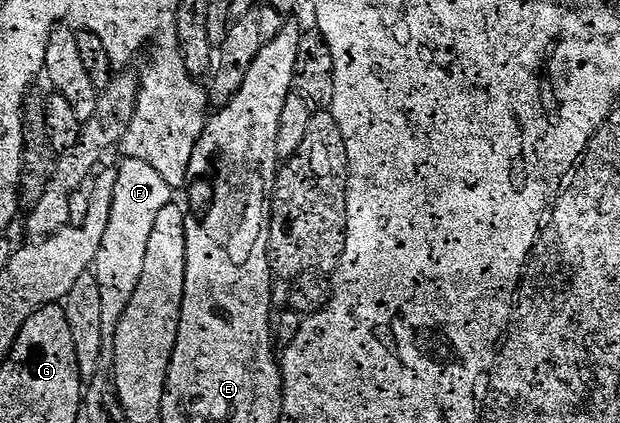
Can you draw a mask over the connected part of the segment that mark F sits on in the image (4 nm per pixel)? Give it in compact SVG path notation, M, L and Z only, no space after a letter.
M129 158L117 165L119 178L116 181L115 198L112 200L111 217L108 218L107 230L104 231L102 248L96 261L96 275L100 282L100 296L104 298L104 350L103 365L114 363L114 335L118 329L124 310L128 310L128 302L132 302L132 294L136 294L136 286L140 282L140 274L144 274L144 257L148 255L148 238L152 238L152 226L156 226L156 218L160 210L170 203L172 189L168 182L148 162L140 162Z

